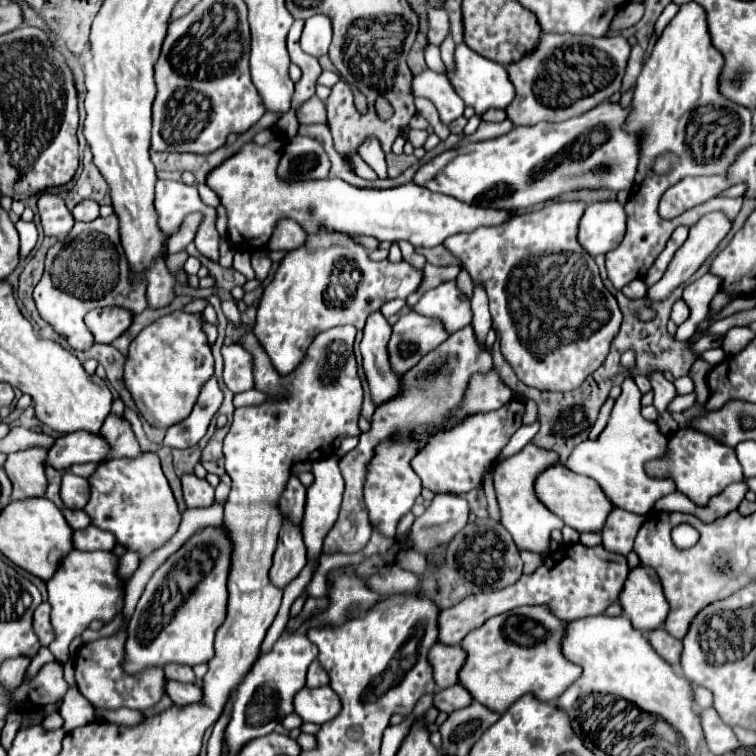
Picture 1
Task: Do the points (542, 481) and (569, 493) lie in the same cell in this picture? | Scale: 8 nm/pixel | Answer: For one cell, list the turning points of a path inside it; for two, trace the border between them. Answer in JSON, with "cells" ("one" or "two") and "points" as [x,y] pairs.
{"cells":"one","points":[[563,498]]}

